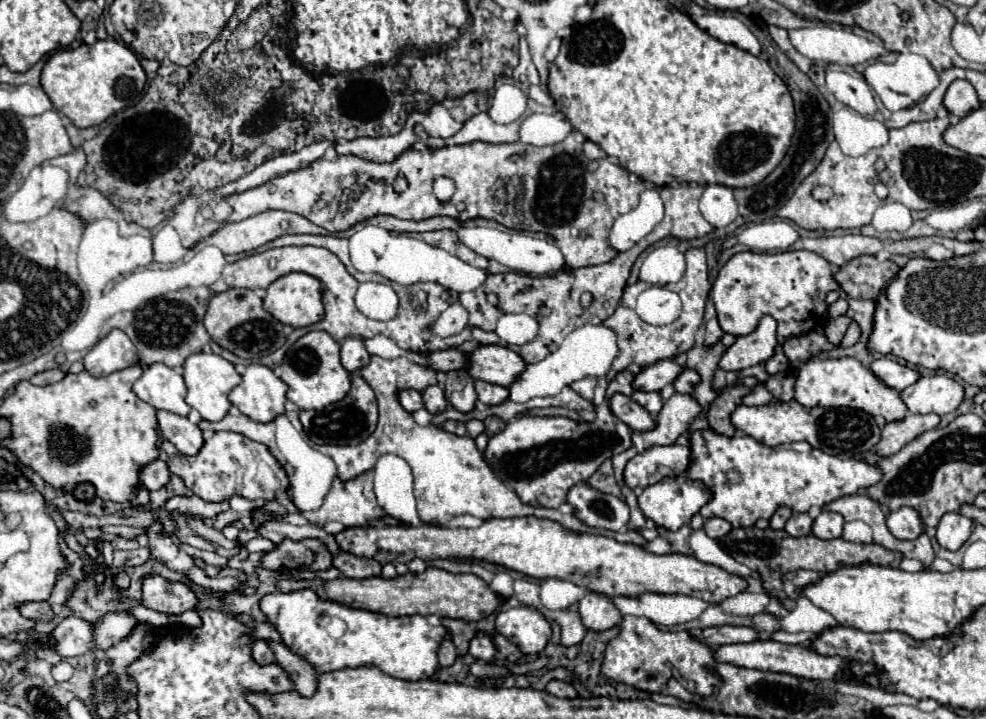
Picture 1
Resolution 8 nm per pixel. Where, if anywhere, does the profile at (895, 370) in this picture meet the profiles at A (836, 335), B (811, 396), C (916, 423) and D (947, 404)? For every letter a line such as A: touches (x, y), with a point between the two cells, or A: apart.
A: apart
B: touches (880, 379)
C: apart
D: touches (910, 384)

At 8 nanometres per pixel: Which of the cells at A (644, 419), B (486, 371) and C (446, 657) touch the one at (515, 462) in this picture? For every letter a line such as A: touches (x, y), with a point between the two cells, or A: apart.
A: touches (618, 418)
B: apart
C: apart

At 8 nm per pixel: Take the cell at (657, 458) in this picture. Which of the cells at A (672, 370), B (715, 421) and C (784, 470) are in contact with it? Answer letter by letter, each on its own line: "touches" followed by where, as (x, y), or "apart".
A: apart
B: apart
C: touches (691, 461)

